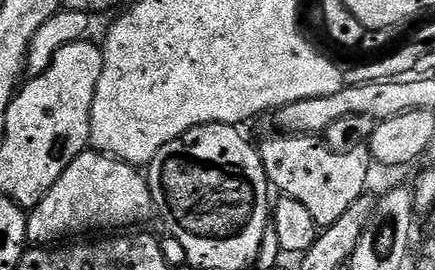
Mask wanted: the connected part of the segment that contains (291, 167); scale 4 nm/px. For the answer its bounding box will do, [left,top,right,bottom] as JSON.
[258,133,374,229]

